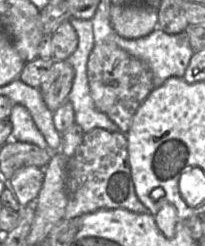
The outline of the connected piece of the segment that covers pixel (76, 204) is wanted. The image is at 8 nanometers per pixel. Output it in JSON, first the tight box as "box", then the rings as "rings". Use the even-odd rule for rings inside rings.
{"box":[64,128,148,220],"rings":[[[94,128],[84,134],[81,144],[68,160],[67,196],[64,218],[69,220],[100,209],[127,209],[148,213],[138,199],[130,173],[127,137],[117,131]]]}

